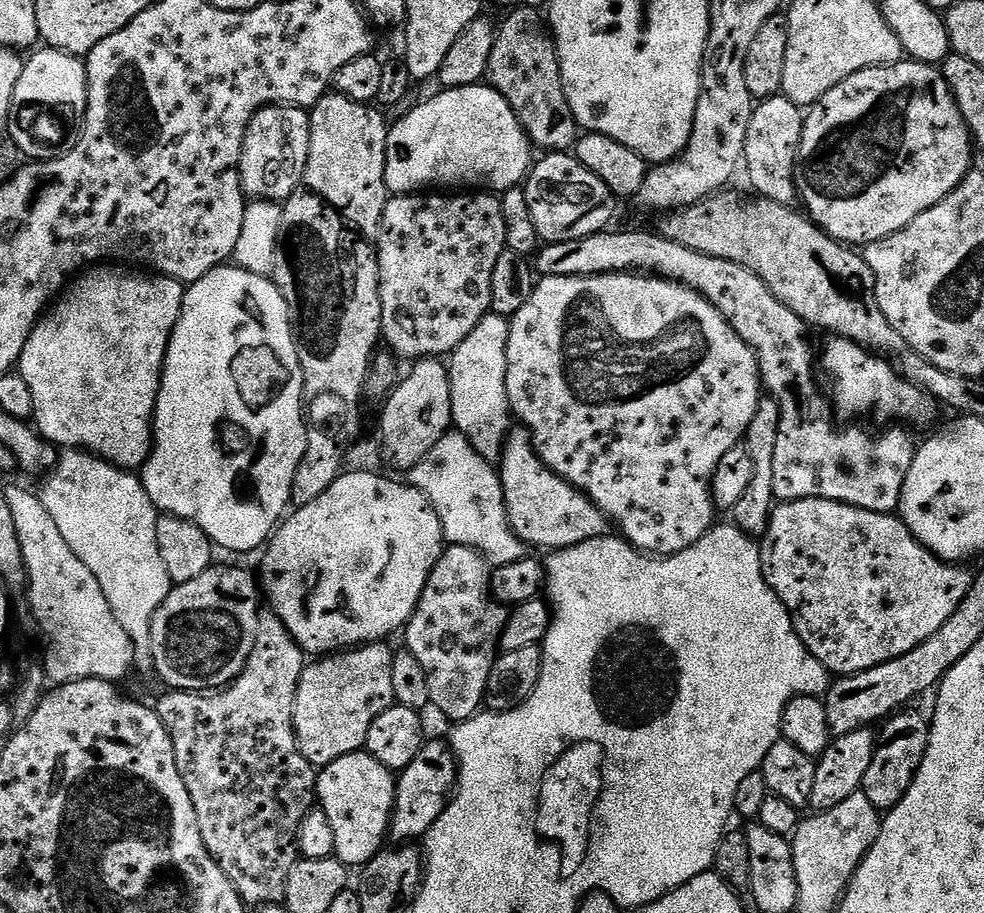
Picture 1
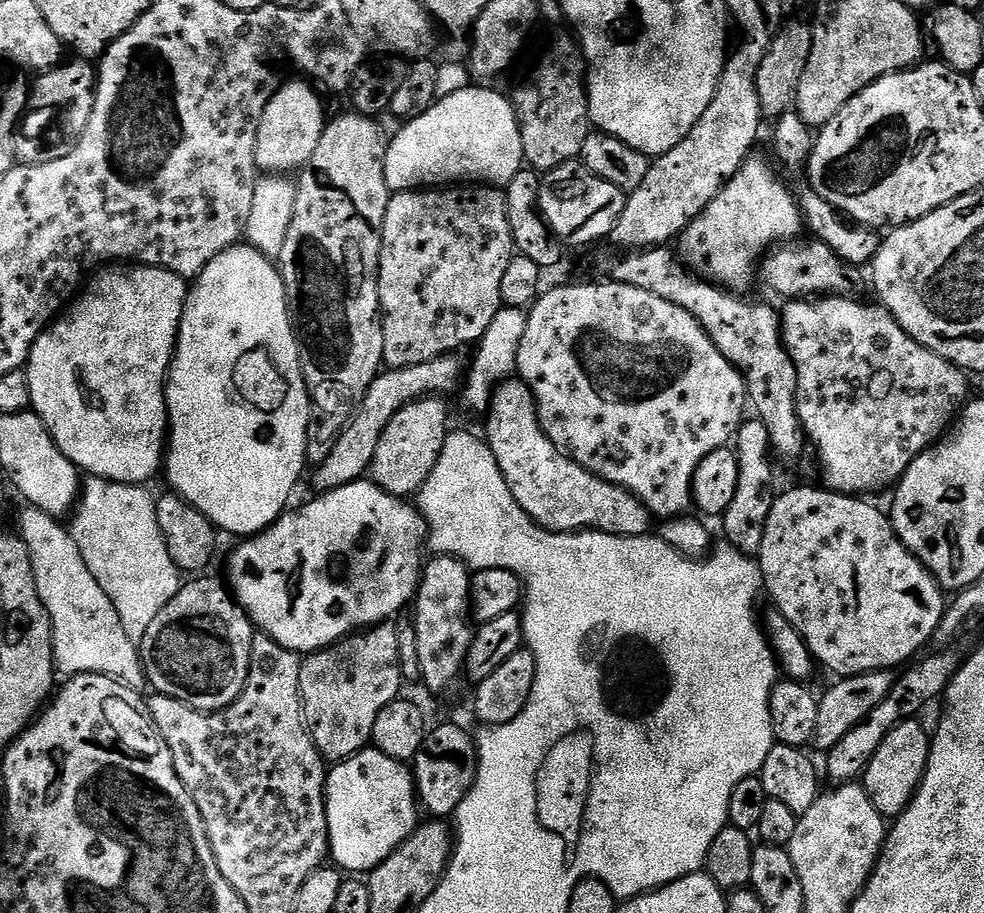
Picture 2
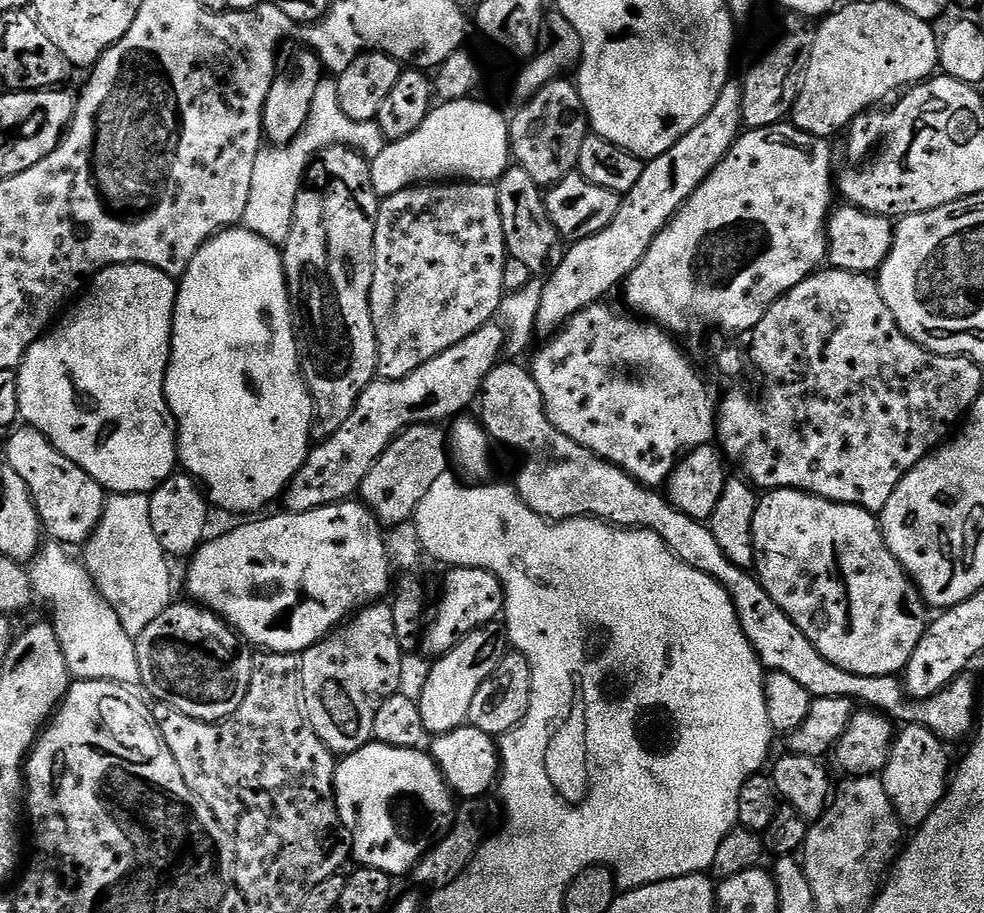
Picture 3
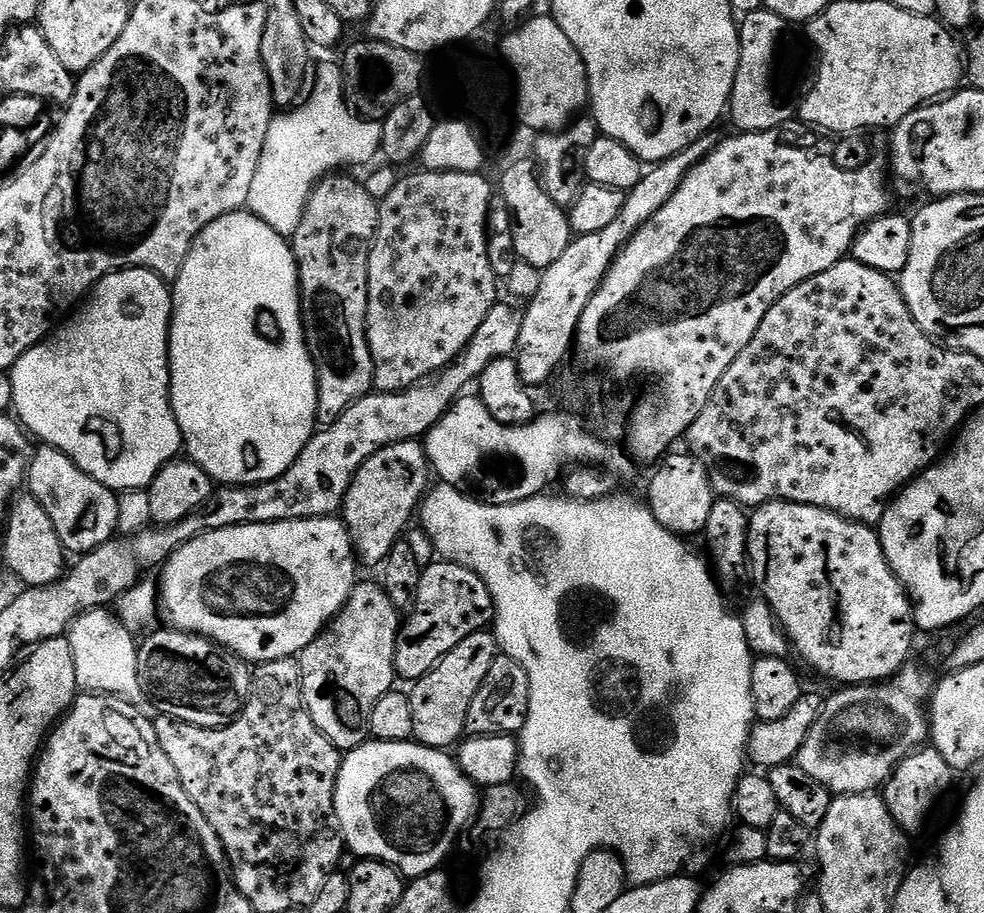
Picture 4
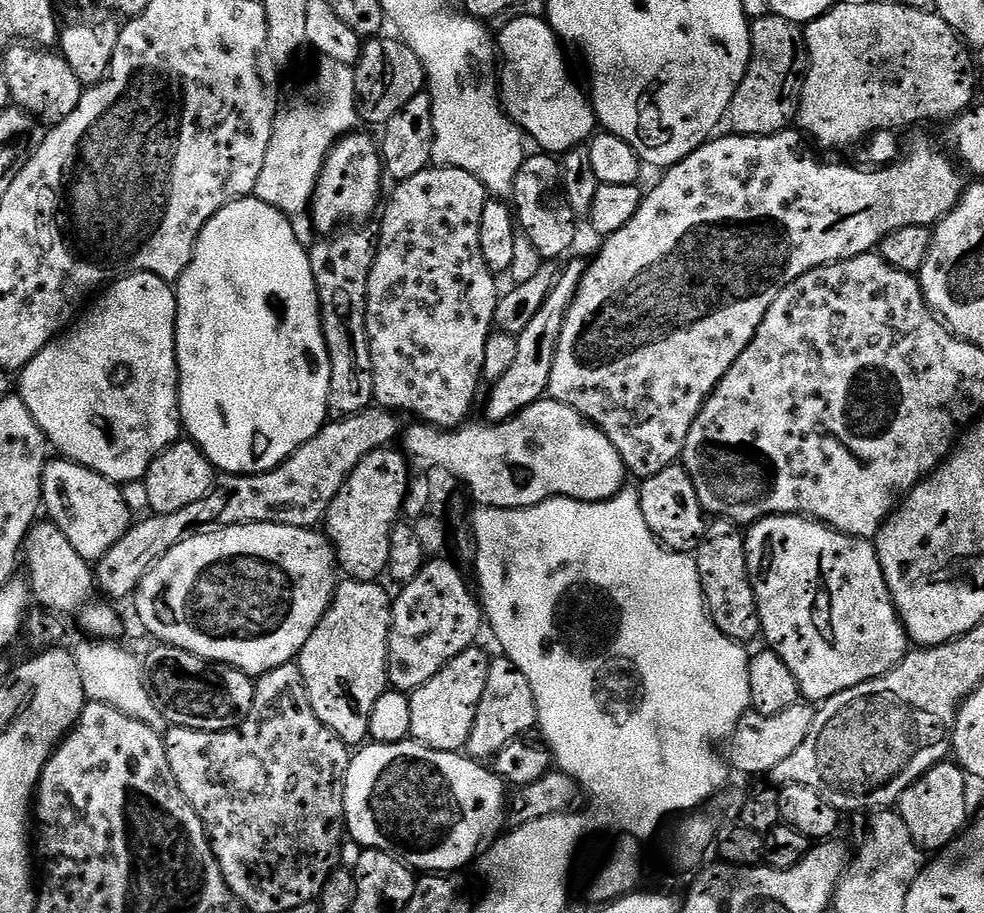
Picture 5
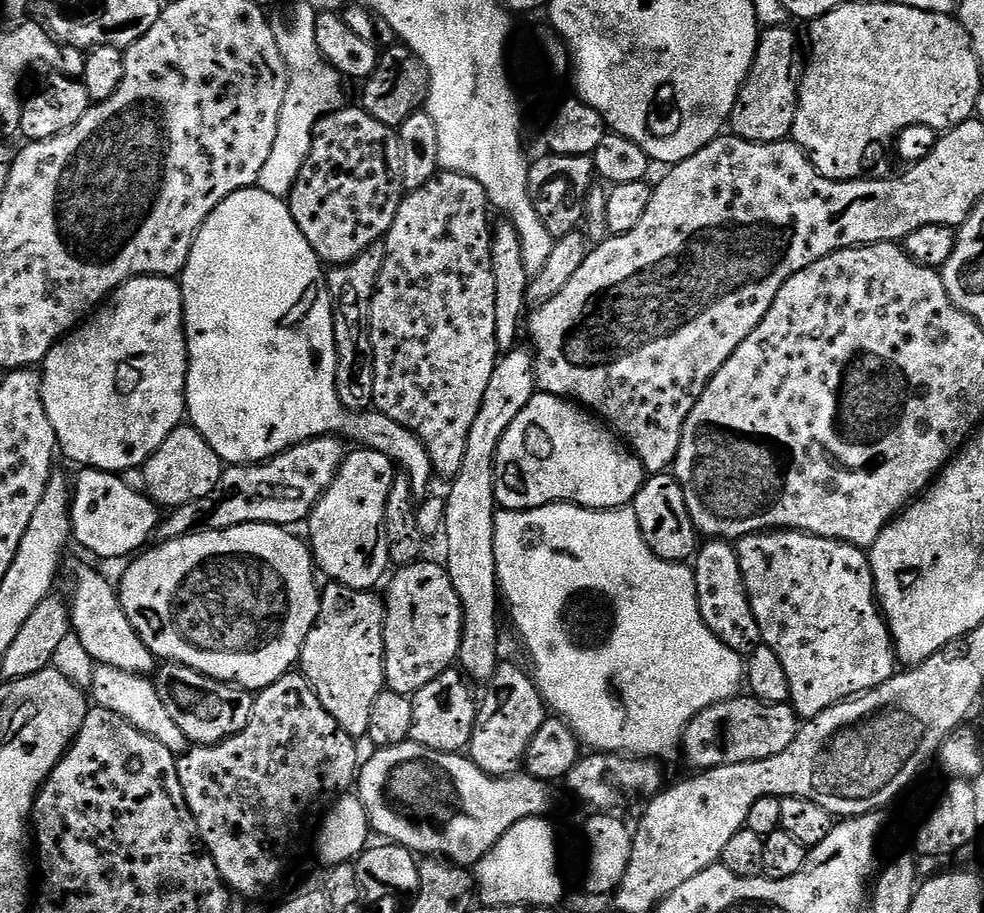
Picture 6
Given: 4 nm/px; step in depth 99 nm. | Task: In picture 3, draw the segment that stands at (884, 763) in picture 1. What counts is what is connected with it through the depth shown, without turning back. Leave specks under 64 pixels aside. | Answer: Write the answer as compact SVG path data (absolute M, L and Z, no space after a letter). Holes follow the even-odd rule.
M904 724L901 729L892 741L882 779L896 817L901 824L915 830L926 822L926 818L930 818L930 814L943 800L950 783L950 768L948 772L945 741L939 740L932 731L920 724Z

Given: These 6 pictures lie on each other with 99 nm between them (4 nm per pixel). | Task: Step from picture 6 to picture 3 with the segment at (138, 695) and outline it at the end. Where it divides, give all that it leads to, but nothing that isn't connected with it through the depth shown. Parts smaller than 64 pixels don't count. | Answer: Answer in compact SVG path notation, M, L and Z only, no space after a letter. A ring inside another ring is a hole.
M48 542L31 561L32 586L44 600L52 603L50 623L56 629L62 650L66 654L69 677L76 680L113 680L119 684L140 684L136 641L118 622L118 614L102 598L88 569L79 559L72 560L67 547Z

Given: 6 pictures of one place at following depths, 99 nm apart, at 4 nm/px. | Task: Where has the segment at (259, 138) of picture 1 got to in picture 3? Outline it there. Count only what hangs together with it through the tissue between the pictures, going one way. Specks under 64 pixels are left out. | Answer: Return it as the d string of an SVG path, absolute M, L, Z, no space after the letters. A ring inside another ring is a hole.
M285 47L276 61L274 82L266 98L264 111L264 135L273 145L289 144L306 126L310 108L314 106L314 93L322 79L322 60L315 51L308 48Z

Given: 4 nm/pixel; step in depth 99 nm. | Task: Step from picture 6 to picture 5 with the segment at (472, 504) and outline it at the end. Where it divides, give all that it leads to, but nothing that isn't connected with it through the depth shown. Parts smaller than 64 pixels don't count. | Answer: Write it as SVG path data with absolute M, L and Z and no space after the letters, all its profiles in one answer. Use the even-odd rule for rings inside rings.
M569 259L563 265L556 285L550 290L542 310L534 314L534 319L526 325L516 337L518 342L518 355L502 378L496 380L492 385L492 393L488 396L487 419L493 424L503 424L504 421L512 419L524 408L529 408L537 400L545 399L550 386L550 370L554 370L554 354L558 350L558 338L562 334L562 326L570 306L580 289L580 283L586 271L585 261Z

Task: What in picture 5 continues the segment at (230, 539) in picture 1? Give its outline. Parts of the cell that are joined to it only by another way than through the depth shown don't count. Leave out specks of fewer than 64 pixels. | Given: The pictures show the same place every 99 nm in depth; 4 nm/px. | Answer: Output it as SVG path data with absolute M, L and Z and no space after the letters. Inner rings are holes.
M255 195L244 196L230 202L214 214L200 231L190 266L180 276L176 289L176 357L180 371L180 423L187 439L204 451L213 468L229 476L253 476L269 472L290 458L314 434L324 429L330 420L330 354L320 321L320 299L316 293L314 270L310 266L310 252L300 245L296 228L291 219L274 206L256 199Z

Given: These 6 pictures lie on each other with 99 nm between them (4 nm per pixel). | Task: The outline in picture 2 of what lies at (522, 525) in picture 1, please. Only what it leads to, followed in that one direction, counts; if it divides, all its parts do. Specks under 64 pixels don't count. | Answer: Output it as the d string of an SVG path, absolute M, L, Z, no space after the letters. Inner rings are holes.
M509 378L496 387L486 413L486 439L514 502L532 521L549 532L595 530L615 536L646 536L654 517L634 493L598 478L576 464L542 430L536 400L519 378Z

